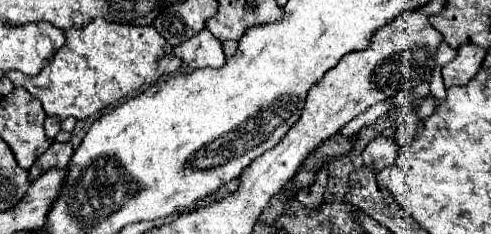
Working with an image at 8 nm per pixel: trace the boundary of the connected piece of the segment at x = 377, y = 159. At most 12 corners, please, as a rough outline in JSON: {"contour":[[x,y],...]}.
{"contour":[[376,137],[362,151],[364,165],[374,173],[398,157],[394,139]]}

